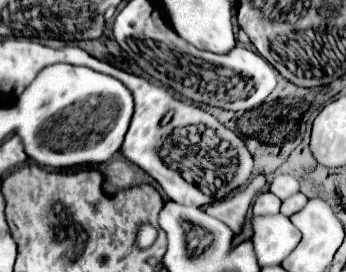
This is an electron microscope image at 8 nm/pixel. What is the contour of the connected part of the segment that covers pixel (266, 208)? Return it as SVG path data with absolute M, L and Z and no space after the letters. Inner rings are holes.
M262 193L258 195L258 199L254 201L254 215L276 215L280 213L280 205L282 201L274 195L274 193Z

